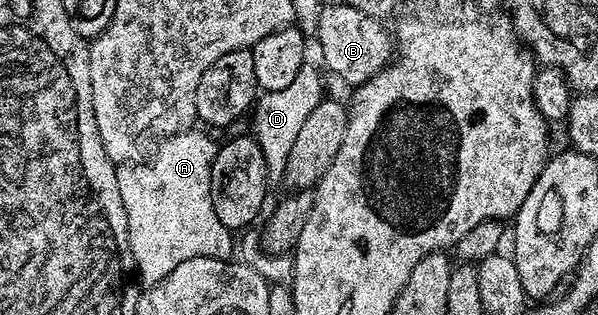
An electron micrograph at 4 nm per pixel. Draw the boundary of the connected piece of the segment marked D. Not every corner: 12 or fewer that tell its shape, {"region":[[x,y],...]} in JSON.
{"region":[[299,68],[251,107],[251,137],[270,187],[284,183],[291,147],[315,104],[322,71]]}

